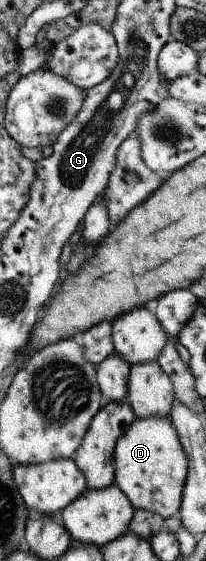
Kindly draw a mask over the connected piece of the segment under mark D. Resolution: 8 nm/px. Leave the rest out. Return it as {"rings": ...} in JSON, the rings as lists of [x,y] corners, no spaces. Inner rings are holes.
{"rings":[[[136,417],[136,421],[125,430],[117,441],[116,454],[116,485],[129,497],[130,503],[136,509],[146,509],[152,513],[158,513],[165,519],[176,515],[184,501],[185,485],[189,475],[189,457],[185,448],[182,447],[181,437],[174,425],[174,421],[168,417]]]}

